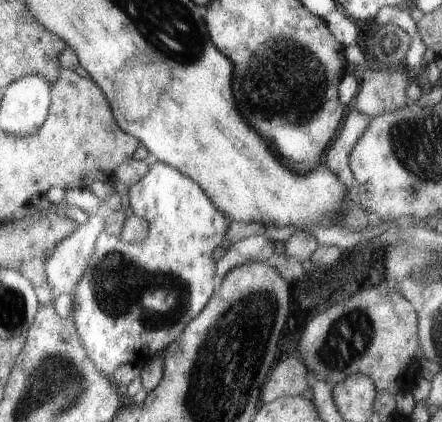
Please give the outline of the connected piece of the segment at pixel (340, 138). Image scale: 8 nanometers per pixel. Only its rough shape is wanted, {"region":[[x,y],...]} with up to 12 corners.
{"region":[[346,110],[341,127],[323,154],[323,166],[353,186],[347,156],[370,121]]}

